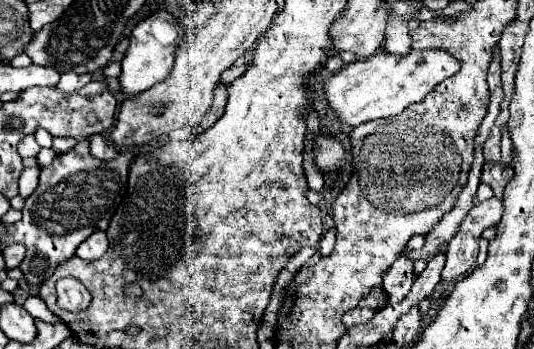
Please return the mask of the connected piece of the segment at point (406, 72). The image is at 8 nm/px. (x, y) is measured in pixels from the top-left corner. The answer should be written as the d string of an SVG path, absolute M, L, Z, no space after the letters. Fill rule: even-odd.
M413 49L407 57L395 57L393 53L379 51L373 57L345 65L331 79L327 79L325 95L339 121L355 127L381 117L399 115L407 105L423 101L437 83L451 77L459 71L459 67L459 61L455 61L455 57L451 57L445 49Z

